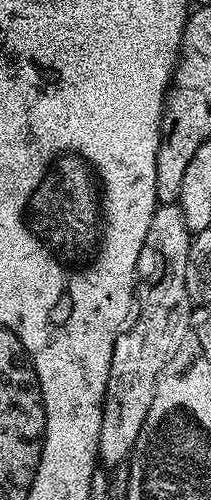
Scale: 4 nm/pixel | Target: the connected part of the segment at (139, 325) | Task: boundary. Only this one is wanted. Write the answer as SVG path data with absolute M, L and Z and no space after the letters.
M158 205L151 216L151 228L147 228L147 240L137 265L140 278L135 287L135 317L115 340L115 352L111 356L103 428L97 449L102 467L120 466L132 454L135 440L139 440L139 432L143 428L143 420L147 420L151 400L155 400L159 372L167 368L171 356L179 352L183 336L187 336L189 317L195 309L189 301L186 287L190 241L191 231L187 228L187 220L180 206Z

